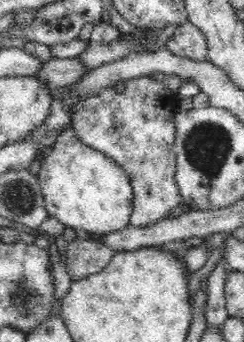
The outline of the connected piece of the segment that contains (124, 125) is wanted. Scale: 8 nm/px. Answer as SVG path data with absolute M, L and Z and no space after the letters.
M153 77L132 78L124 82L120 93L103 88L75 104L71 128L82 143L111 157L129 176L133 189L129 224L137 227L167 219L182 203L175 180L176 123L174 112L181 102L165 82Z

